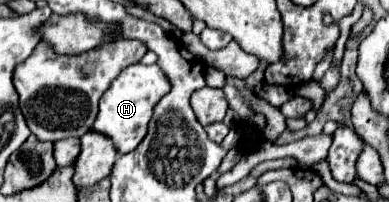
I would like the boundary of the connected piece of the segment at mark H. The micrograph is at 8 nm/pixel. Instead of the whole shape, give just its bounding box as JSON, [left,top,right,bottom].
[94,63,170,153]

